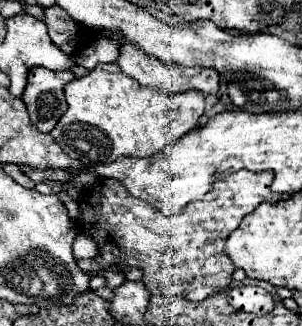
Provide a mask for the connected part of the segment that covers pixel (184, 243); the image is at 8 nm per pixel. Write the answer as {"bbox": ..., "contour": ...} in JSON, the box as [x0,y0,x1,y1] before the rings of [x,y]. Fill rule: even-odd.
{"bbox":[78,170,286,303],"contour":[[[267,170],[262,171],[262,173],[252,173],[252,171],[236,171],[236,173],[230,173],[230,175],[216,175],[216,177],[218,177],[218,179],[214,181],[212,191],[207,193],[204,196],[204,199],[193,201],[186,206],[180,215],[172,215],[172,217],[162,215],[162,211],[158,211],[156,207],[152,207],[152,205],[150,205],[150,203],[146,203],[144,199],[136,199],[136,197],[132,197],[132,195],[126,191],[126,187],[122,187],[122,183],[120,183],[118,179],[106,179],[106,183],[104,183],[104,179],[98,179],[98,181],[90,187],[90,203],[80,201],[80,219],[82,219],[82,221],[78,221],[78,223],[82,225],[82,227],[78,227],[78,231],[82,231],[84,235],[90,235],[90,237],[96,241],[96,245],[98,245],[98,255],[96,255],[96,257],[78,261],[78,267],[80,267],[82,271],[86,271],[86,273],[92,273],[92,275],[94,275],[94,279],[90,281],[90,289],[92,289],[92,291],[96,291],[98,287],[104,287],[104,285],[106,285],[106,277],[104,277],[100,271],[116,271],[116,273],[118,273],[118,269],[120,269],[120,267],[138,267],[138,269],[142,269],[142,271],[144,271],[144,283],[146,283],[146,287],[148,287],[148,291],[150,291],[152,295],[178,295],[178,297],[190,299],[192,303],[202,303],[202,301],[204,301],[204,299],[208,299],[212,293],[222,291],[222,289],[228,289],[228,287],[230,287],[230,283],[232,283],[232,271],[234,271],[236,267],[226,265],[226,253],[224,253],[224,241],[226,241],[226,237],[228,237],[228,235],[230,235],[230,233],[232,233],[238,225],[240,225],[240,219],[242,219],[244,215],[248,215],[248,213],[252,213],[252,211],[256,209],[256,205],[260,205],[262,201],[276,203],[276,201],[284,199],[286,195],[272,193],[270,190],[270,183],[272,183],[274,179],[273,171]]]}

